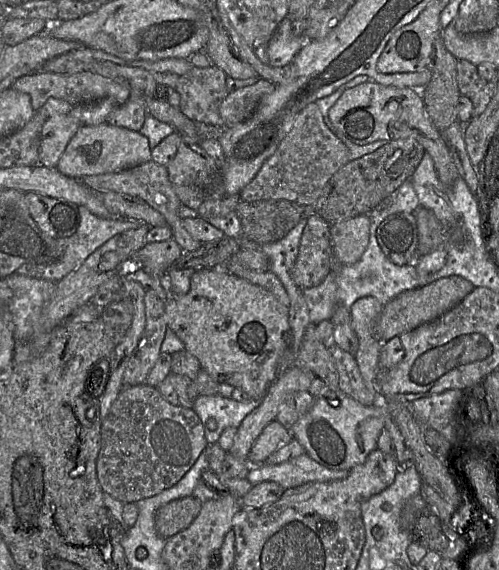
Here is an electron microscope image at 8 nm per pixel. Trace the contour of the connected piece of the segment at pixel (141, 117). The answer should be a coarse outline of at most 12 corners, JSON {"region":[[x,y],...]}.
{"region":[[146,80],[128,83],[129,99],[110,113],[112,126],[139,132],[147,117]]}

